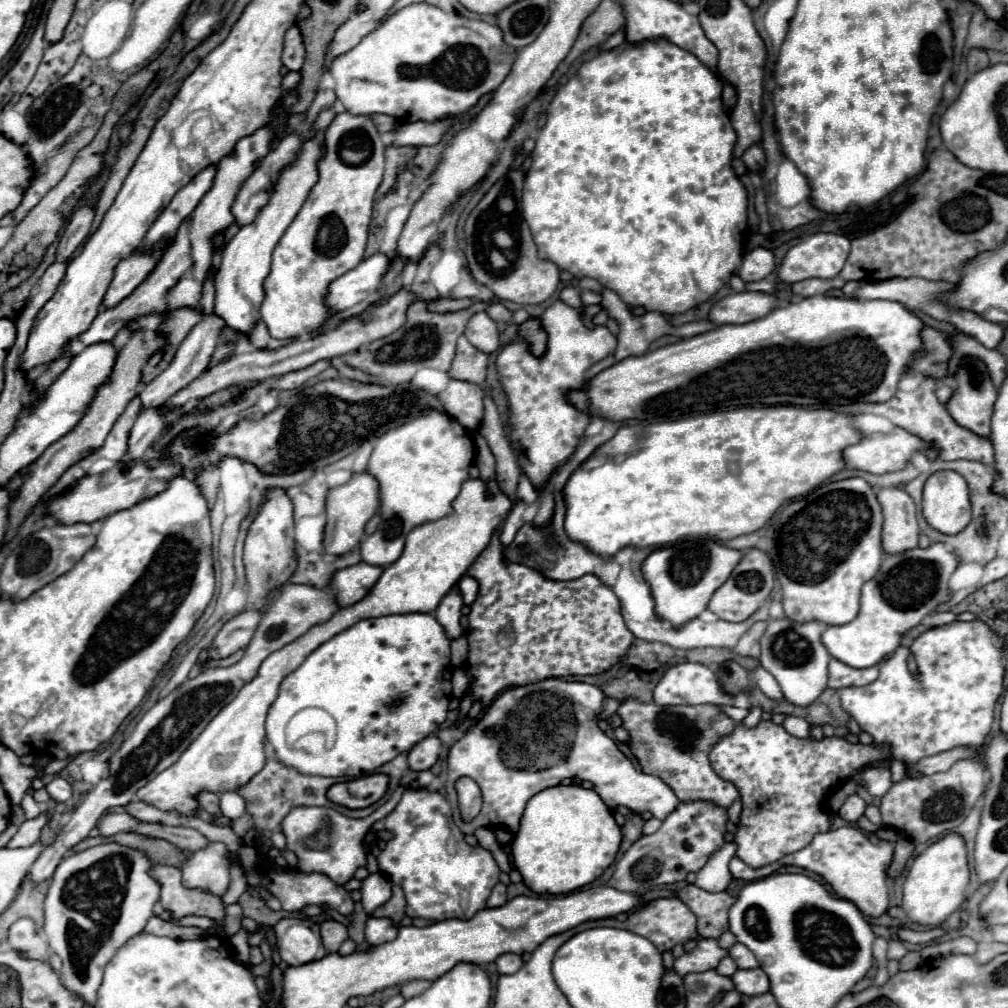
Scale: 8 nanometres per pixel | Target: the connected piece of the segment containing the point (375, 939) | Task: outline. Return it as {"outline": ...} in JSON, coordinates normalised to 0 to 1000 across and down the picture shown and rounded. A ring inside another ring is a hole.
{"outline":[[[367,909],[365,917],[363,917],[363,923],[361,923],[361,929],[363,929],[367,938],[375,938],[375,937],[391,933],[393,925],[395,925],[395,921],[389,917],[389,913]]]}

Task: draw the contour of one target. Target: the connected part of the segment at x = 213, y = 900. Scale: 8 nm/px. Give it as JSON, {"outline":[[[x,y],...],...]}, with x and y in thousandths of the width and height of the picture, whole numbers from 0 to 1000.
{"outline":[[[159,857],[159,859],[151,861],[151,869],[155,869],[155,873],[159,873],[159,877],[161,877],[159,897],[163,903],[173,905],[173,913],[177,913],[181,909],[188,909],[188,907],[206,909],[210,913],[222,911],[222,897],[220,897],[218,889],[183,881],[177,861]]]}

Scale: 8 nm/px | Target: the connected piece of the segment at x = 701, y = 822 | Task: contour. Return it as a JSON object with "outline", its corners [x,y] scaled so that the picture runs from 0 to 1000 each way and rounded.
{"outline":[[[706,794],[675,796],[669,806],[657,815],[657,821],[645,829],[633,831],[623,845],[611,855],[605,879],[617,885],[641,885],[645,879],[677,875],[685,865],[692,865],[702,851],[720,837],[722,802]]]}

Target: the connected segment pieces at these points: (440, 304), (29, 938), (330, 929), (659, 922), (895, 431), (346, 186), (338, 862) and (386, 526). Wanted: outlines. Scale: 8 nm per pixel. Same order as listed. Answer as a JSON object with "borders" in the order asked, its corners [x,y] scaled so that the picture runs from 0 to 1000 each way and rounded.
{"borders":[[[[437,296],[433,298],[433,302],[429,302],[429,308],[433,310],[446,310],[446,308],[456,308],[456,306],[464,306],[464,302],[468,302],[470,298],[448,298],[448,296]]],[[[20,911],[10,919],[6,937],[8,940],[16,942],[22,950],[48,954],[50,940],[46,933],[36,925],[36,917],[32,911]]],[[[323,913],[317,917],[317,929],[319,929],[319,937],[321,937],[323,944],[329,946],[345,931],[345,923],[341,917],[337,917],[333,913]]],[[[653,891],[645,897],[641,897],[639,901],[635,901],[633,905],[625,907],[625,911],[621,915],[605,913],[605,917],[613,919],[613,921],[619,921],[619,923],[625,923],[625,925],[631,925],[631,927],[637,927],[647,937],[651,937],[651,940],[655,944],[667,942],[671,937],[679,937],[679,935],[683,935],[690,929],[690,909],[673,891]]],[[[885,425],[881,431],[863,431],[863,433],[855,433],[855,437],[851,440],[845,440],[841,444],[835,446],[835,454],[837,454],[837,464],[839,466],[857,466],[863,470],[879,470],[879,468],[889,468],[893,464],[899,462],[899,458],[909,450],[909,448],[917,448],[921,454],[929,454],[929,448],[921,448],[921,440],[917,440],[911,433],[905,433],[903,429],[895,427],[895,425]]],[[[337,111],[325,127],[323,147],[323,157],[317,159],[317,179],[272,246],[270,268],[262,278],[264,296],[258,312],[268,333],[276,337],[296,335],[302,327],[319,323],[327,315],[321,302],[325,282],[355,264],[361,254],[383,145],[365,115]]],[[[395,780],[389,790],[367,810],[363,812],[345,812],[337,808],[331,802],[292,802],[280,817],[280,825],[284,827],[286,833],[286,843],[290,843],[296,849],[296,861],[300,865],[321,865],[329,875],[333,877],[343,877],[353,861],[363,859],[363,841],[361,841],[361,831],[369,823],[369,817],[385,810],[393,798],[397,796],[401,782]]],[[[427,407],[381,429],[365,458],[365,468],[377,478],[379,518],[371,530],[359,536],[359,556],[379,563],[393,558],[401,546],[401,534],[409,524],[437,516],[437,512],[448,508],[448,498],[456,488],[456,480],[464,474],[468,454],[468,431],[438,407]]]]}

